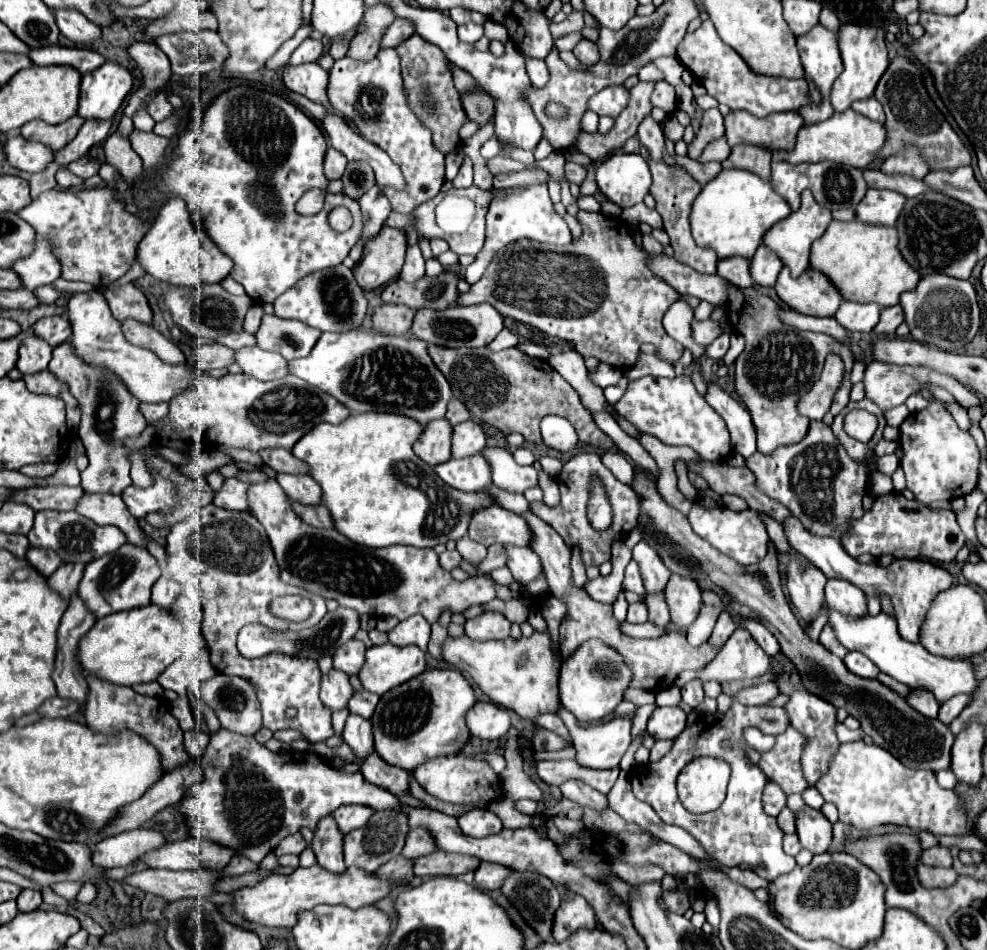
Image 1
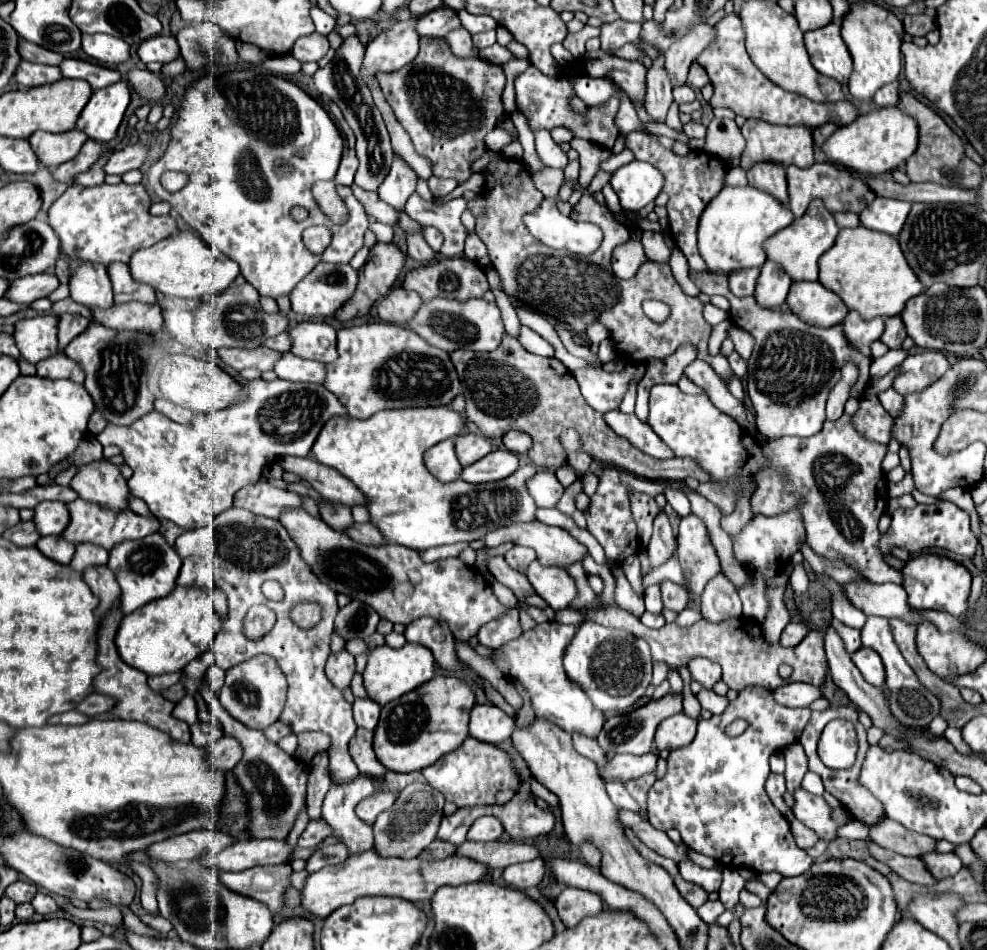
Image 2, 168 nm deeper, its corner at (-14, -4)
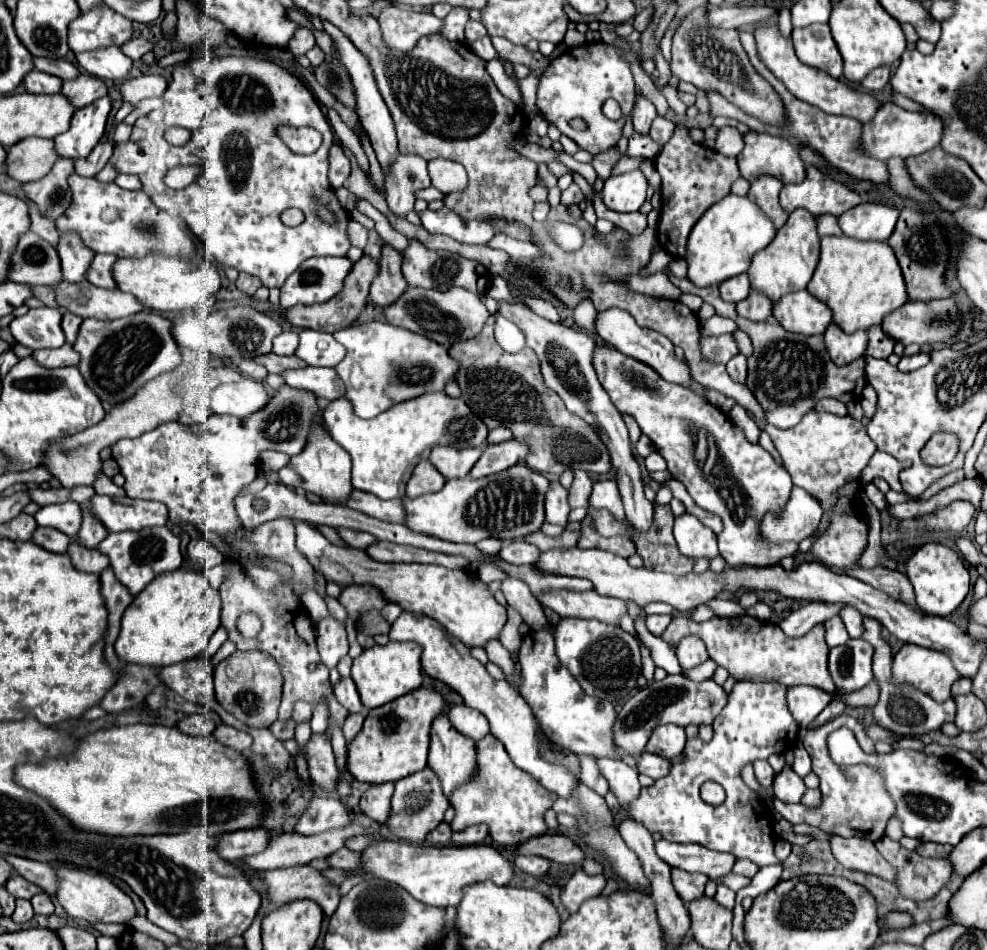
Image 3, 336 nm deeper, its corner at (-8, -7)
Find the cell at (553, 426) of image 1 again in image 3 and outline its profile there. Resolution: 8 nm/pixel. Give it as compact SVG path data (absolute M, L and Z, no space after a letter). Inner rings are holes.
M575 471L575 479L569 489L571 507L587 507L591 497L591 487L593 487L591 477L585 471Z

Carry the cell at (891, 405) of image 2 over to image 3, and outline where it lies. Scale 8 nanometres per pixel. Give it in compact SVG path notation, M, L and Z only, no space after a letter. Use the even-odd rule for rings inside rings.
M831 323L825 331L825 349L829 351L833 363L837 367L843 367L865 355L867 339L869 339L867 331L857 331L847 335L835 323Z

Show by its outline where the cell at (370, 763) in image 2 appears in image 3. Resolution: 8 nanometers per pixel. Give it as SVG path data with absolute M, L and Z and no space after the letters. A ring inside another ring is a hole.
M347 715L345 719L345 725L343 725L343 733L347 739L353 739L361 727L363 727L363 721L365 721L365 715Z

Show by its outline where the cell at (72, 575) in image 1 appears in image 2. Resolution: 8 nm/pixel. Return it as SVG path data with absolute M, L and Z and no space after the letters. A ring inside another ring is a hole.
M79 544L77 552L75 552L75 556L73 556L73 560L71 560L69 566L75 572L83 574L85 568L89 568L89 566L103 566L103 564L107 564L107 556L109 556L109 552L103 550L103 548L99 548L99 546Z

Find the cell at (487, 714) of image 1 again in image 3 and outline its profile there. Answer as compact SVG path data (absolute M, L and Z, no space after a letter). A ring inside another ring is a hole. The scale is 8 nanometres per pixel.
M449 705L447 717L459 733L471 737L473 741L479 741L489 733L489 721L485 719L485 715L467 705Z

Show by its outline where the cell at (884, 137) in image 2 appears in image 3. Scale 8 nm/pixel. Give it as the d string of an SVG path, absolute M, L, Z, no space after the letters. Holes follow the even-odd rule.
M885 103L881 105L881 109L877 111L877 115L863 125L863 139L861 139L861 147L865 149L867 155L887 161L891 157L913 157L913 155L921 155L933 147L937 147L941 143L941 135L943 135L943 121L941 117L933 115L933 113L913 113L913 111L905 111L893 103Z

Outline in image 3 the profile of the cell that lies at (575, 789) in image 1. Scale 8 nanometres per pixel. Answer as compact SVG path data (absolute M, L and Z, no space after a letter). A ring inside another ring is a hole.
M661 839L655 843L655 849L657 849L657 855L671 867L705 873L709 879L715 879L715 881L719 877L729 875L737 861L735 855L709 851L697 843L681 845L681 843L671 843Z

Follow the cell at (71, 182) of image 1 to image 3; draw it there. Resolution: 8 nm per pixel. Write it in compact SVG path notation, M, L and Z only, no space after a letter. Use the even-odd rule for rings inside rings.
M109 141L97 143L97 147L85 159L75 161L75 173L81 177L95 177L105 167L111 153L113 153L113 145Z

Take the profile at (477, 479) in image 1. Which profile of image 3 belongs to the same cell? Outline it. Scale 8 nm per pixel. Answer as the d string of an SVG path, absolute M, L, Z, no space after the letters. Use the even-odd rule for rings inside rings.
M509 439L497 445L487 445L481 459L475 463L469 475L477 479L477 477L487 477L487 475L505 471L517 465L519 461L525 461L527 453L529 453L529 447L525 447L525 443L517 439Z

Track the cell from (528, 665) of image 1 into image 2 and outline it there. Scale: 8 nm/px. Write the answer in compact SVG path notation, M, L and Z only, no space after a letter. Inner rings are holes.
M559 622L537 624L533 630L527 630L519 638L507 642L503 648L493 650L493 664L501 670L501 674L505 674L513 682L519 682L529 692L535 716L551 724L555 722L567 732L577 730L585 736L595 738L605 722L605 716L593 710L585 692L567 678L563 668L563 652L573 640L575 630L575 626L565 626Z

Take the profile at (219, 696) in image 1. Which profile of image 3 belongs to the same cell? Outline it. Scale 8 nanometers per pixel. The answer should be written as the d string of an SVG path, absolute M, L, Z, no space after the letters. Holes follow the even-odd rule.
M235 651L215 667L217 701L247 727L269 727L277 719L283 679L277 661L263 651Z

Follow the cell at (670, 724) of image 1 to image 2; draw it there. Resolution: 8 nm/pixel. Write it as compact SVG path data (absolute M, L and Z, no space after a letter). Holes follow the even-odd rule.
M679 712L667 720L663 720L655 734L655 744L659 750L675 750L679 746L687 746L693 742L697 732L697 720L689 718L685 712Z

